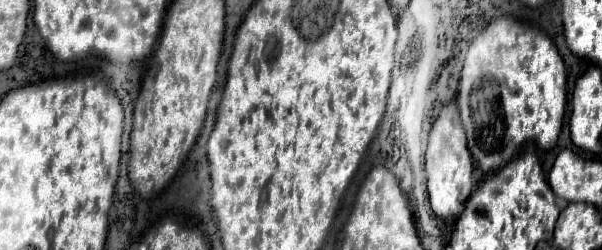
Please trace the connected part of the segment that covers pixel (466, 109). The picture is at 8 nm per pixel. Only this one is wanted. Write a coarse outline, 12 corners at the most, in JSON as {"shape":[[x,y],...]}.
{"shape":[[513,18],[475,36],[457,106],[485,174],[553,148],[567,72]]}

